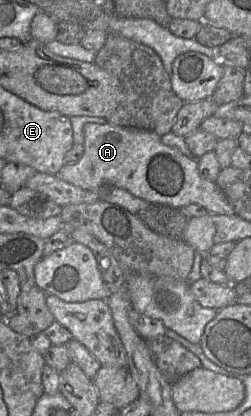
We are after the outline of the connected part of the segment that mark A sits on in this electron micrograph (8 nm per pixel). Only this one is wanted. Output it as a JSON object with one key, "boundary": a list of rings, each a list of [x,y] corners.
{"boundary":[[[87,123],[83,130],[83,156],[74,164],[65,164],[58,173],[67,183],[87,191],[101,187],[121,188],[150,204],[174,208],[199,204],[211,215],[235,214],[215,181],[201,177],[197,158],[185,156],[180,150],[163,144],[155,132],[109,123]]]}

